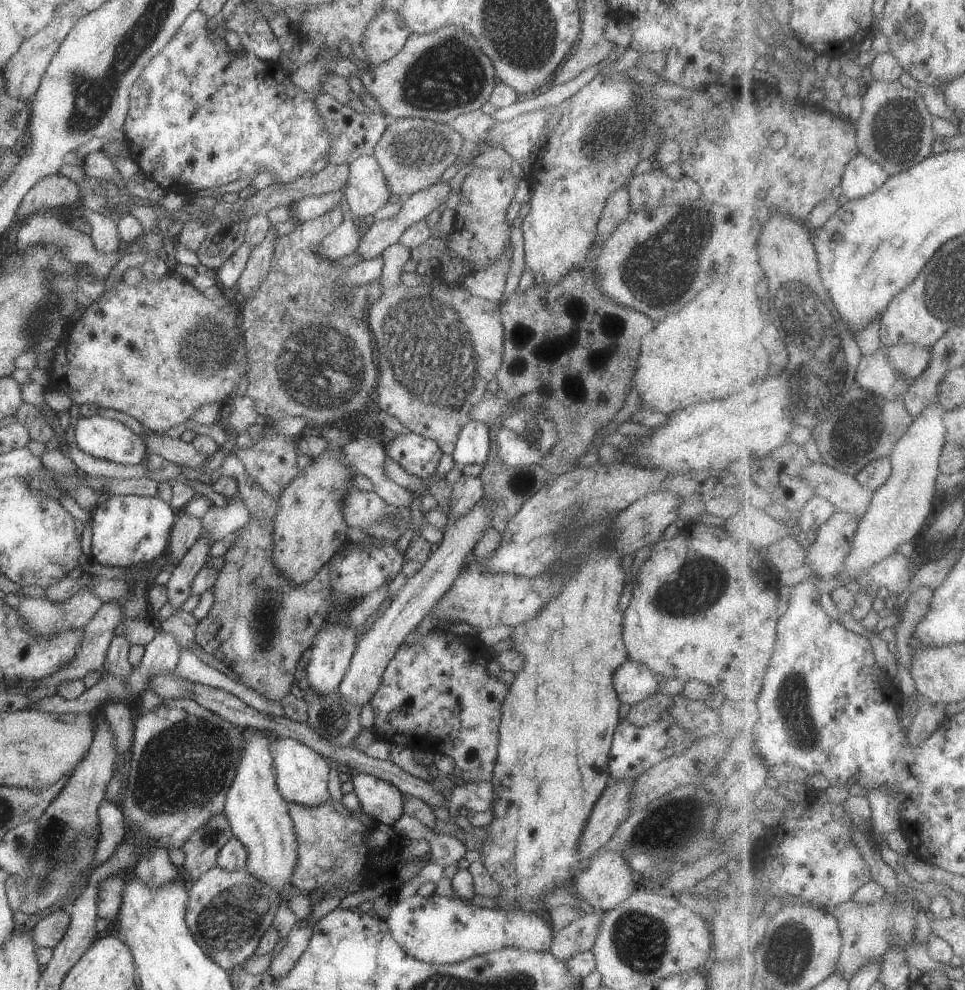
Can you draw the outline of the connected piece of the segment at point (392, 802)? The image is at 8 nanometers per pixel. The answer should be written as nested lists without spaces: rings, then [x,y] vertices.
[[[364,773],[347,775],[354,787],[354,794],[360,800],[366,816],[375,823],[393,827],[394,822],[404,814],[404,795],[394,784]]]

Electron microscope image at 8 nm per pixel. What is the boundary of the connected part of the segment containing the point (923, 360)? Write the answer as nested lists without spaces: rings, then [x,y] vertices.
[[[910,342],[898,344],[890,348],[890,358],[894,358],[894,366],[898,366],[904,376],[920,379],[932,363],[932,349]]]

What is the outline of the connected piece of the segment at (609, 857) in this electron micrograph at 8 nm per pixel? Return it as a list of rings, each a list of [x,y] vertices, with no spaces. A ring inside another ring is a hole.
[[[605,847],[606,853],[597,854],[595,853],[592,856],[592,859],[589,860],[588,866],[586,869],[576,876],[572,888],[574,892],[578,894],[584,901],[588,902],[595,911],[610,911],[614,909],[618,904],[627,900],[631,894],[636,891],[636,885],[634,883],[634,876],[632,870],[630,870],[630,864],[626,856],[615,850],[607,850]]]

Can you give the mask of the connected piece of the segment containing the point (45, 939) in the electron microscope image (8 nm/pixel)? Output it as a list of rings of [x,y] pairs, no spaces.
[[[59,909],[38,921],[32,931],[36,948],[54,949],[64,938],[70,923],[70,914],[66,909]]]

